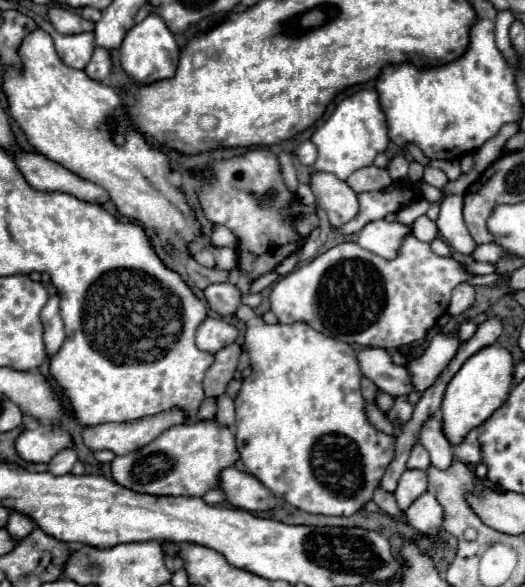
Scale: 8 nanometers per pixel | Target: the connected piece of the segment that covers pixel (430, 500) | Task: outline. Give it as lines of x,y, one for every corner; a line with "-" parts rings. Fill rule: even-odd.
422,494
406,512
406,522
420,532
422,536
436,540
438,534
442,532
442,522
444,522
444,508
432,494

